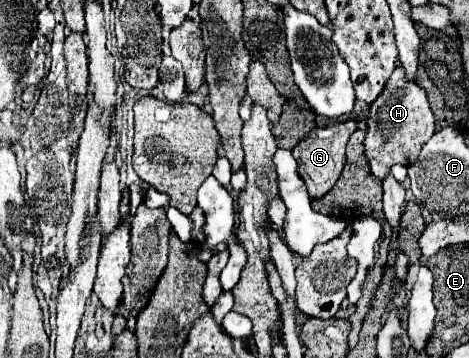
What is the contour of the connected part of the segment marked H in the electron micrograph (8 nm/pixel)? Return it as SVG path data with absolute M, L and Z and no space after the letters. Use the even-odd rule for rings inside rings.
M397 62L397 68L387 82L381 96L371 104L369 120L367 120L367 138L365 138L365 154L371 166L371 172L377 178L385 178L387 170L393 164L409 166L417 160L421 146L433 136L435 132L435 118L429 108L425 90L419 88L415 82L405 80L405 72Z

